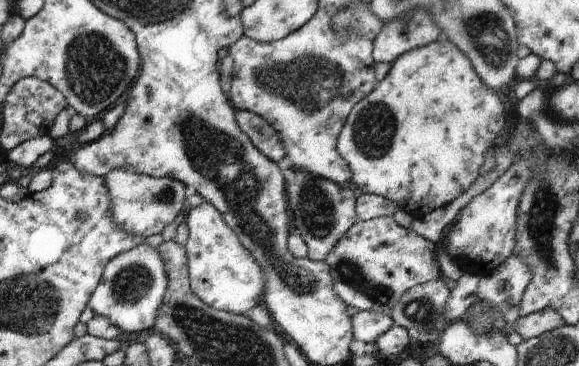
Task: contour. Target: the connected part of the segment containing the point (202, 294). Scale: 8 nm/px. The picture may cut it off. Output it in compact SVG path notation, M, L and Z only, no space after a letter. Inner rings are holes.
M210 202L188 207L185 215L190 235L184 248L192 294L216 310L246 316L262 302L265 280L260 266L240 244L236 234L224 223L222 216Z

